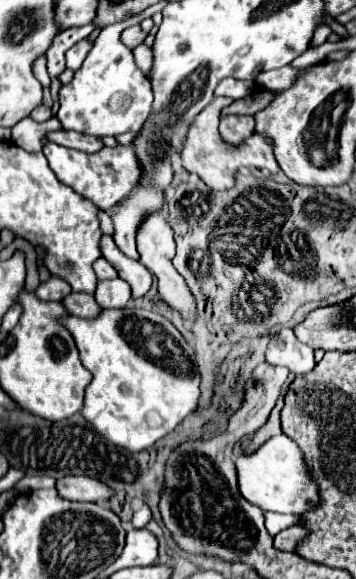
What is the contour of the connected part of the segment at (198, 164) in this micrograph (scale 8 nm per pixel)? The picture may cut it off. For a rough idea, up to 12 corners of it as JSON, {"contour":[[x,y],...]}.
{"contour":[[215,98],[189,128],[183,166],[213,190],[241,166],[279,172],[271,146],[227,146],[217,132],[231,98]]}

